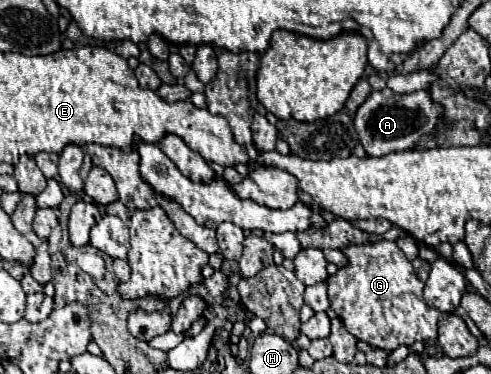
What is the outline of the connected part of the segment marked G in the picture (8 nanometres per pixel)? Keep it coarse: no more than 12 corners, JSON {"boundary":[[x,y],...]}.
{"boundary":[[394,242],[342,248],[326,282],[350,334],[436,344],[444,314]]}

